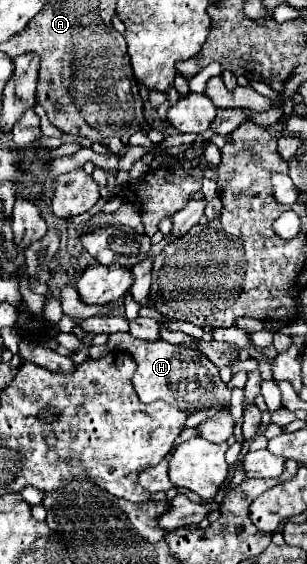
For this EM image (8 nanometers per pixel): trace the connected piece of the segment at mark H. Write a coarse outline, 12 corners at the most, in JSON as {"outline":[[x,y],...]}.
{"outline":[[114,333],[144,403],[198,413],[230,405],[218,367],[166,341]]}

